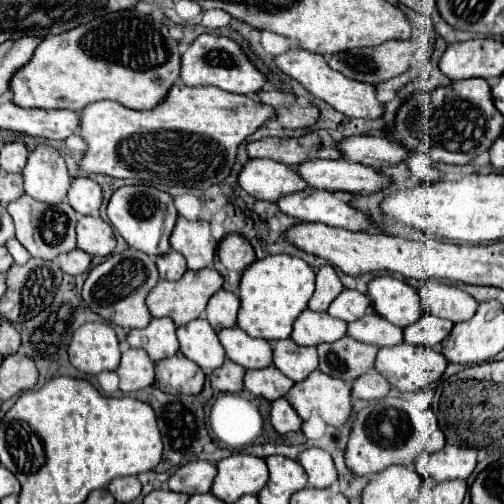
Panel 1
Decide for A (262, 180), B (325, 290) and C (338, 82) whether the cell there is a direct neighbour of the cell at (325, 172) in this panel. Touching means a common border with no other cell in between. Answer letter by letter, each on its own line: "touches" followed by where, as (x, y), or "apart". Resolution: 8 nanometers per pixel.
A: touches (300, 177)
B: apart
C: apart

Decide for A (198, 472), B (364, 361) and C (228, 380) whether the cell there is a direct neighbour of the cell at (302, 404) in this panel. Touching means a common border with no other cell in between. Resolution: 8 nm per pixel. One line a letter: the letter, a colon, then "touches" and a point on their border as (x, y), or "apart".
A: apart
B: touches (334, 377)
C: apart

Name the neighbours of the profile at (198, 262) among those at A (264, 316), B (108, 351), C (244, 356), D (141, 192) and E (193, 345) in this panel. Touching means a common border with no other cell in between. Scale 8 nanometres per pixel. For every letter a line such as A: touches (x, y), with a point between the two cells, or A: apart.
A: apart
B: apart
C: apart
D: touches (172, 231)
E: apart

